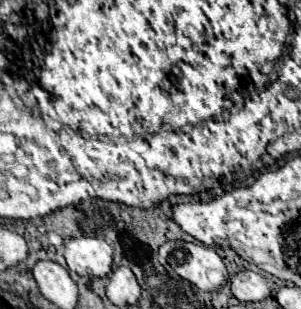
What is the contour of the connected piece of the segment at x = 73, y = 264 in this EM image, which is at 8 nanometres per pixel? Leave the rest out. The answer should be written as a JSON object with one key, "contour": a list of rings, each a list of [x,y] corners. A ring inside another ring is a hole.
{"contour":[[[72,238],[66,242],[66,264],[78,276],[106,276],[112,270],[112,248],[100,238]]]}

